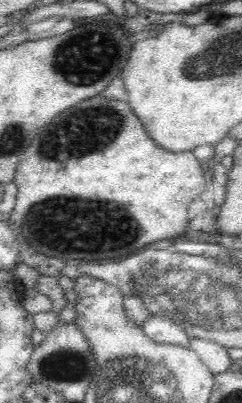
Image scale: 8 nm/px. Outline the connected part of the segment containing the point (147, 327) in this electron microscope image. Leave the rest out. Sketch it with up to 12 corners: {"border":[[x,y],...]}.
{"border":[[163,315],[141,326],[153,342],[190,347],[190,336]]}

